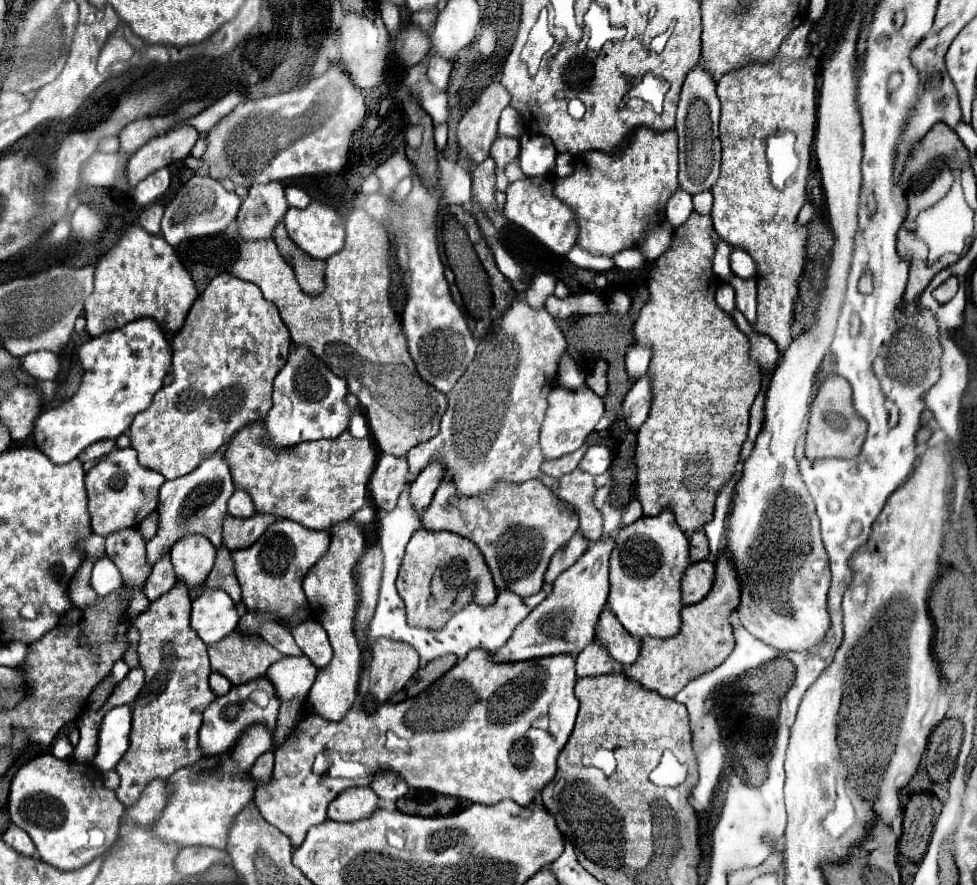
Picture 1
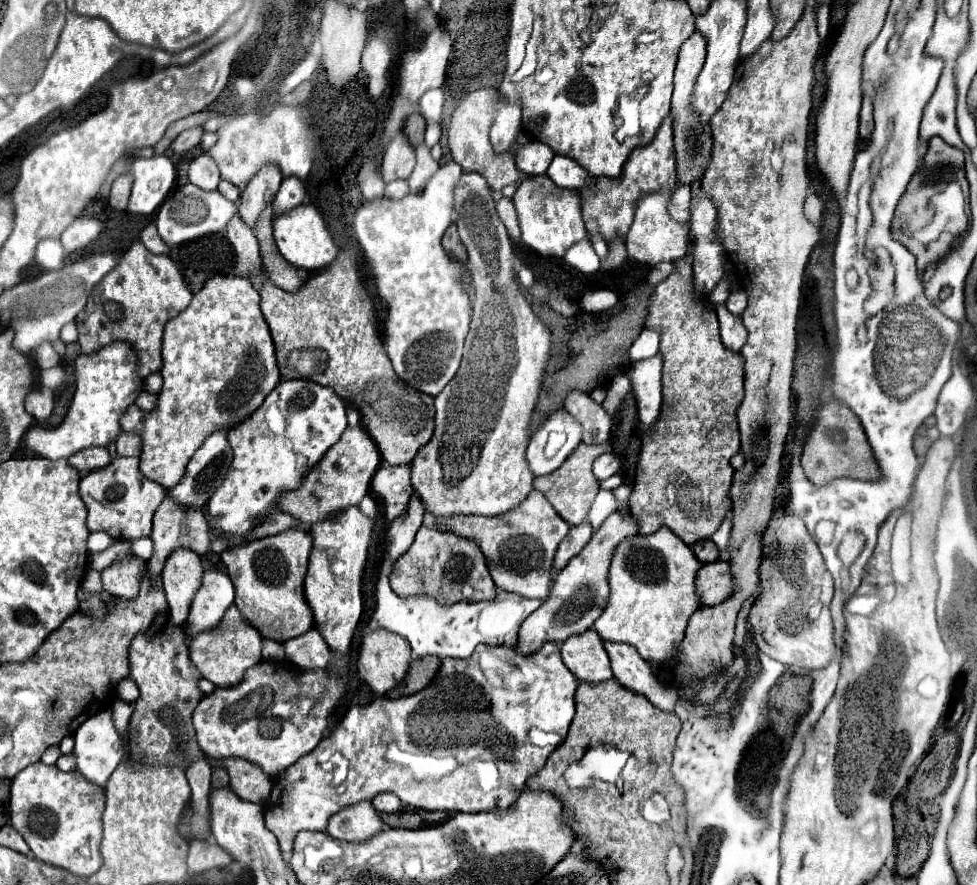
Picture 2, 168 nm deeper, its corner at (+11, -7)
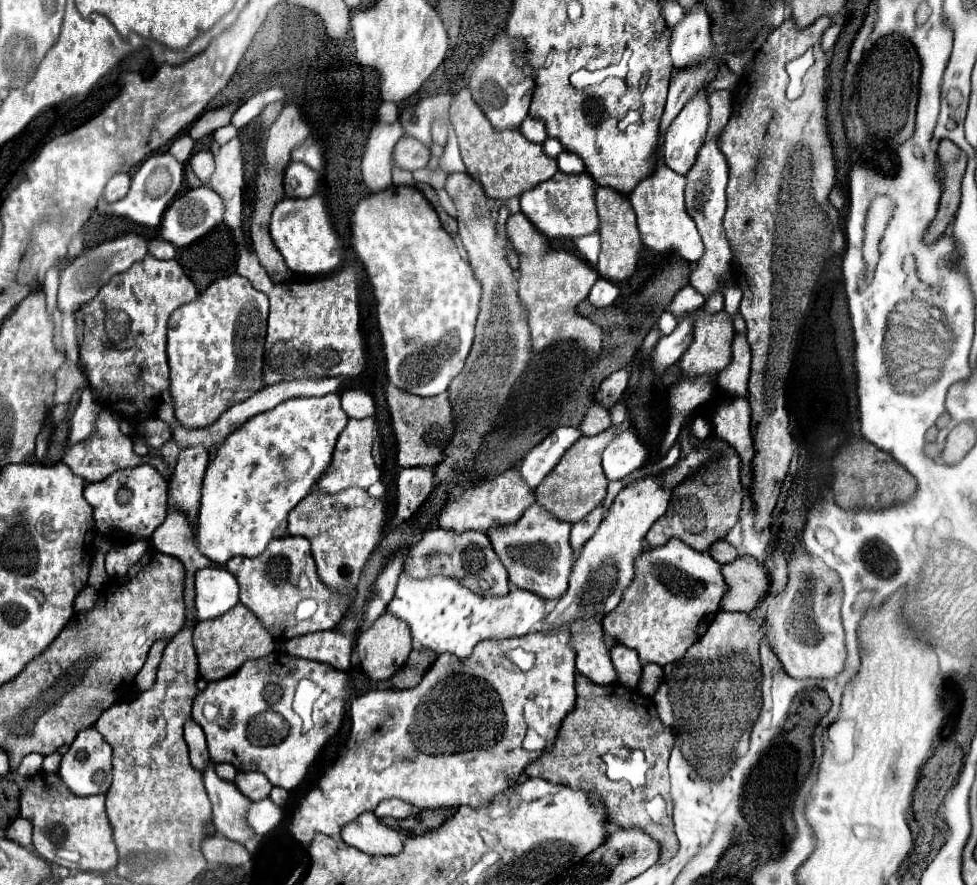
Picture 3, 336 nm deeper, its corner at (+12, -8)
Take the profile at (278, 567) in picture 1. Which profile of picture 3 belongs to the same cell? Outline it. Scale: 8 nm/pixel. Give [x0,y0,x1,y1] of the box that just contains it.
[227,537,355,639]

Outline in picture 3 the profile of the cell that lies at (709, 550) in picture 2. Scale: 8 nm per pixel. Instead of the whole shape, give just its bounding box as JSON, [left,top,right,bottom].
[709,541,739,565]

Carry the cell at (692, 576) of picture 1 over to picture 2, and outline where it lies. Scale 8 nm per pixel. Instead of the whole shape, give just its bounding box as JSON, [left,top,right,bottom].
[696,562,732,606]

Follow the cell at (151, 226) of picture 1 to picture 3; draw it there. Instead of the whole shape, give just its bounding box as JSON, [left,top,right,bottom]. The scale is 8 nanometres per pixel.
[149,239,175,259]

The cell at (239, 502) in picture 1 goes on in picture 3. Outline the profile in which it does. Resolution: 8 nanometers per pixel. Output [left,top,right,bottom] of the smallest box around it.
[195,393,349,565]

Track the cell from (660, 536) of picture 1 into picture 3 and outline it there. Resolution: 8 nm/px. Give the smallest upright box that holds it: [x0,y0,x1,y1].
[603,539,727,667]

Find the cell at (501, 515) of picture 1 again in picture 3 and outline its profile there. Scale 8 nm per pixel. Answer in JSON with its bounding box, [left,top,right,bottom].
[487,503,575,599]

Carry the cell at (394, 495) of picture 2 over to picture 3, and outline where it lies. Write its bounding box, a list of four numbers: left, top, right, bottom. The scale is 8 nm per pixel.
[397,467,435,521]

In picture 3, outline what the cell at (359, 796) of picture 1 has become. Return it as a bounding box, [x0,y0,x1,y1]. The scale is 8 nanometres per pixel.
[341,813,403,855]

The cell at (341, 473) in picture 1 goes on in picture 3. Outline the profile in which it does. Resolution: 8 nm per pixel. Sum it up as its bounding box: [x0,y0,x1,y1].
[317,417,381,493]

